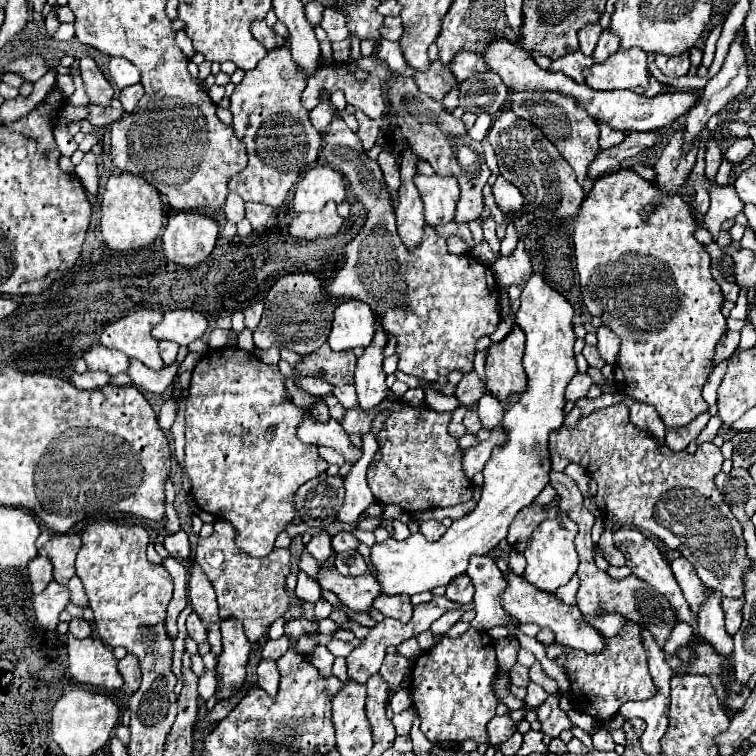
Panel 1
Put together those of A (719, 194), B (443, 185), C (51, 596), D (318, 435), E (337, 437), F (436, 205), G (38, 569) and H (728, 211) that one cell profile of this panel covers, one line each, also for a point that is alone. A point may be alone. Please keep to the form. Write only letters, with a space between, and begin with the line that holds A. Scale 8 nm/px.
A H
B F
C
D E
G

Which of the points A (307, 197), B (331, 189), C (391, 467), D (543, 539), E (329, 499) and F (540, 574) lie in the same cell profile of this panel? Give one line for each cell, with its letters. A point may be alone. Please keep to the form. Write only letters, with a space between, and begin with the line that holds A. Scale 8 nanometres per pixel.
A B
C
D F
E

